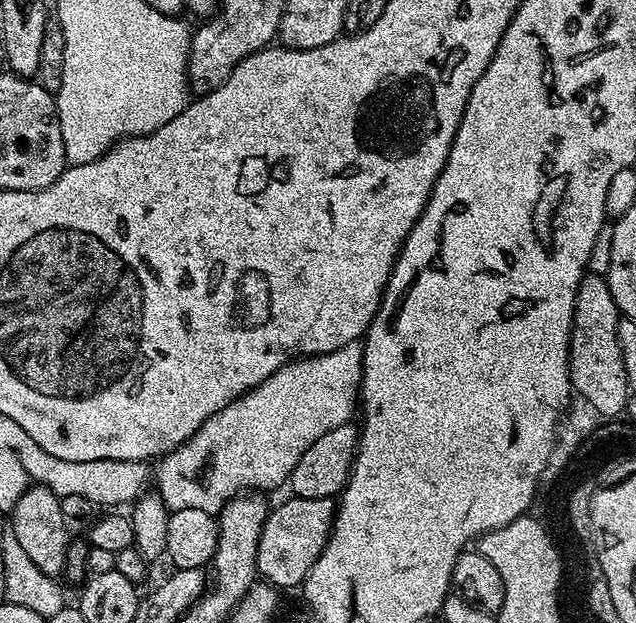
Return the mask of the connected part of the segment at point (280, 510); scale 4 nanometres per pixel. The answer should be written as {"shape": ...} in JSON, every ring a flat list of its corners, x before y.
{"shape":[[287,497,287,502,282,502,271,509,270,515,266,517,264,528,260,532,258,541,258,574,261,575,269,585,275,588,282,586,301,587,302,581,308,576,312,564,324,552,324,544,330,539,330,531,334,529,334,512,336,502,334,498,296,498]]}

